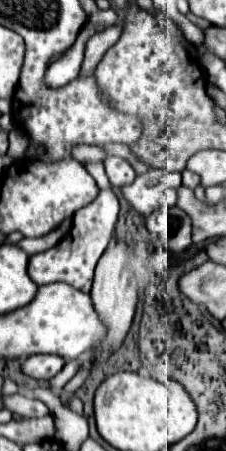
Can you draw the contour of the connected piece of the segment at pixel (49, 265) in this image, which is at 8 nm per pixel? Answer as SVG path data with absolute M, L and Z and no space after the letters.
M100 190L94 202L80 208L74 216L72 230L50 250L30 256L28 262L28 276L38 284L52 284L52 282L66 282L82 292L90 292L94 268L102 252L106 250L108 242L112 240L114 226L118 220L118 198L112 190Z

